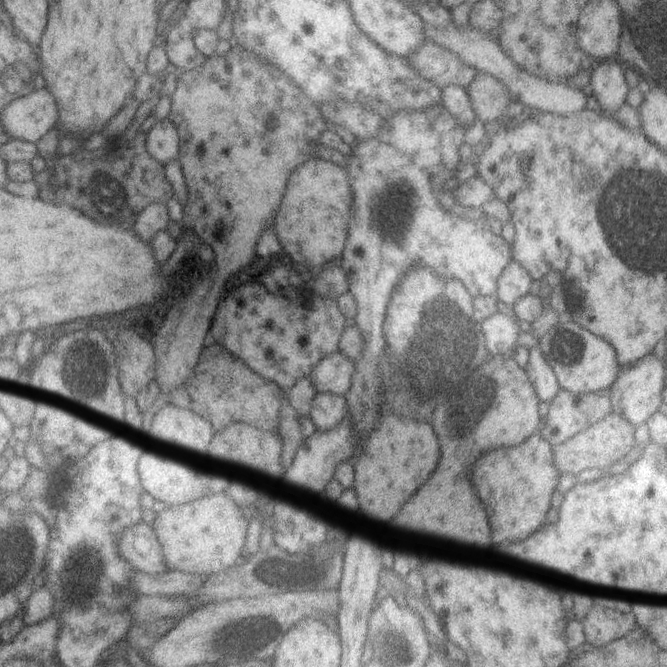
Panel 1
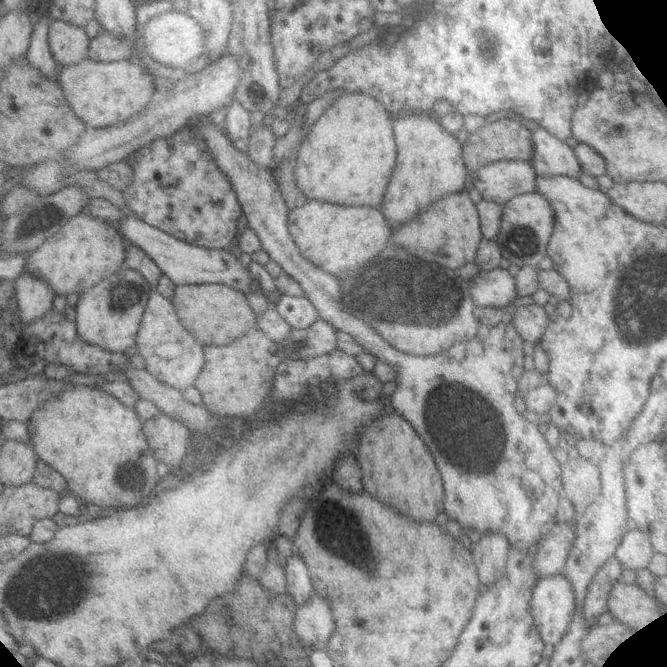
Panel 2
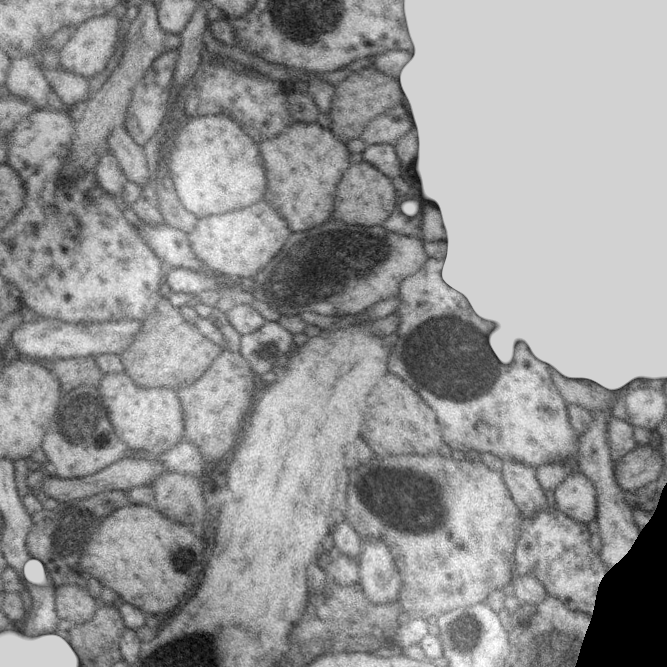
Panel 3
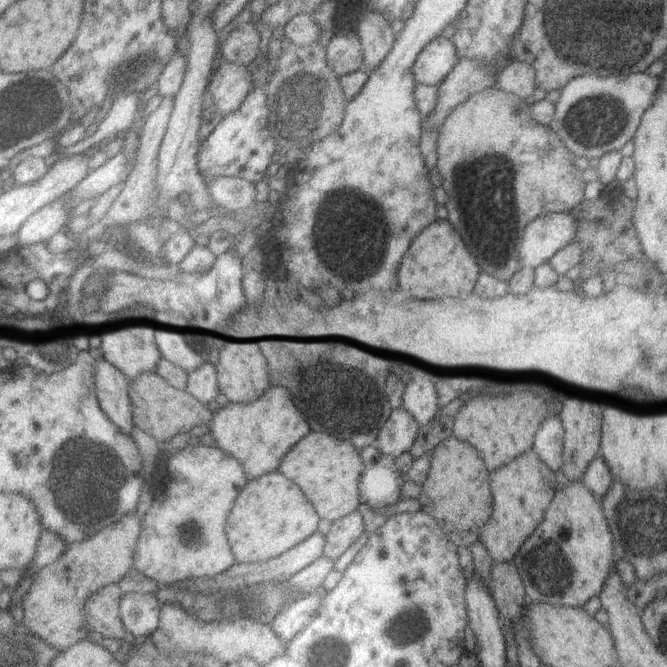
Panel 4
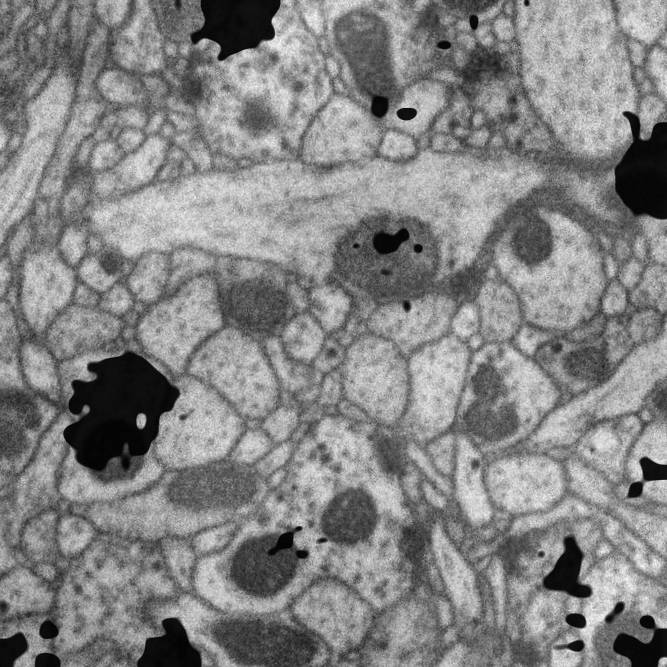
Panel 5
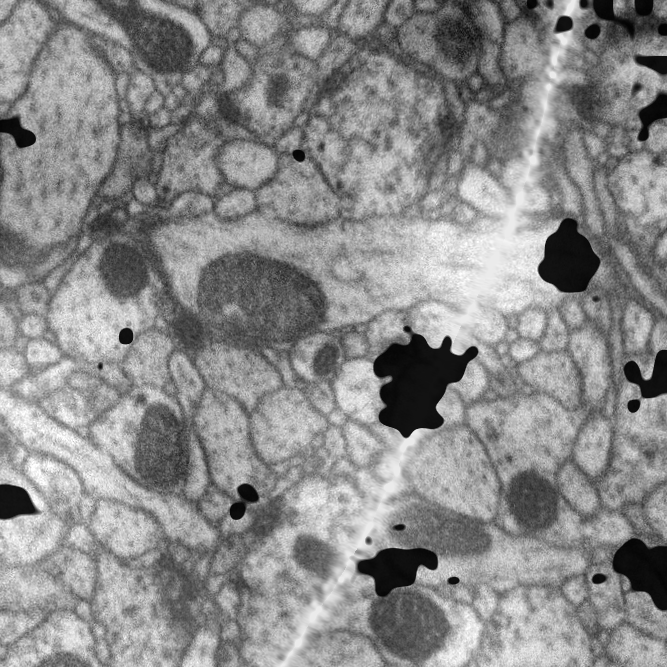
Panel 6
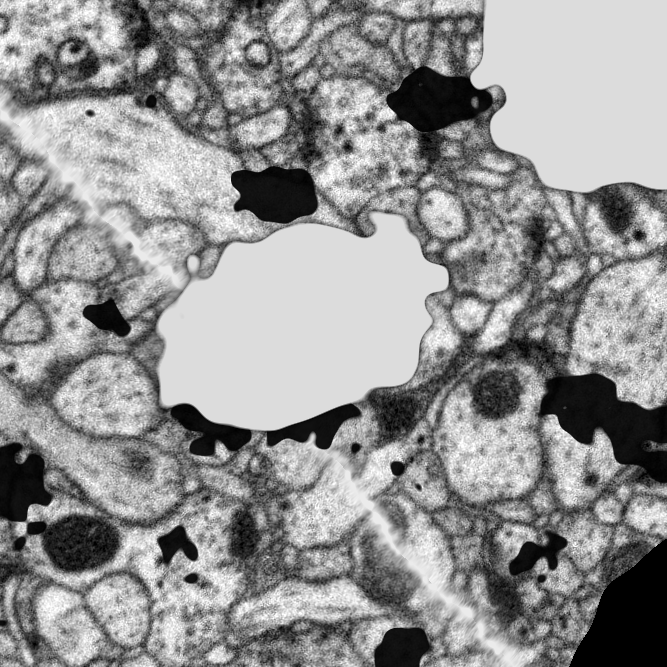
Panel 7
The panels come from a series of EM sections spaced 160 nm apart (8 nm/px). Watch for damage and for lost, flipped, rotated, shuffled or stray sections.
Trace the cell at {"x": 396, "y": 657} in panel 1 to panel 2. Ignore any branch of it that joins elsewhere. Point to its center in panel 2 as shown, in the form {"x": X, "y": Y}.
{"x": 209, "y": 8}

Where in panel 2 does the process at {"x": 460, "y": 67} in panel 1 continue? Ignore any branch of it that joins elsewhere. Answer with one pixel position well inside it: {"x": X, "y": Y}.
{"x": 552, "y": 552}

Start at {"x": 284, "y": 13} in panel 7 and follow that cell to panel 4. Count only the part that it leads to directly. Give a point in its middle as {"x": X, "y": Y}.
{"x": 230, "y": 85}

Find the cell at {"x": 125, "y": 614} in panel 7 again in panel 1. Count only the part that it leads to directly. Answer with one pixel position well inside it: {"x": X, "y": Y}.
{"x": 307, "y": 658}

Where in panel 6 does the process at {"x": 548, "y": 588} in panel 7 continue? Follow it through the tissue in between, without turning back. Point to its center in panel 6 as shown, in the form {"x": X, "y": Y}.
{"x": 1, "y": 368}

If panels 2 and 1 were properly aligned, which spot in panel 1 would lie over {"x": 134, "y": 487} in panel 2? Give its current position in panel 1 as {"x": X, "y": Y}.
{"x": 87, "y": 341}

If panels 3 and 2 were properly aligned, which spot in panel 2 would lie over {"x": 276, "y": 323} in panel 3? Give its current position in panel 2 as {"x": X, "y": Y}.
{"x": 325, "y": 324}

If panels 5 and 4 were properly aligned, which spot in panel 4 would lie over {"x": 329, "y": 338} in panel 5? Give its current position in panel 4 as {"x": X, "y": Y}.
{"x": 413, "y": 440}

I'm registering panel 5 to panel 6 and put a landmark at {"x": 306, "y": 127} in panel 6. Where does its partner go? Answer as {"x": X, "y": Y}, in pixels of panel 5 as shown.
{"x": 325, "y": 70}

